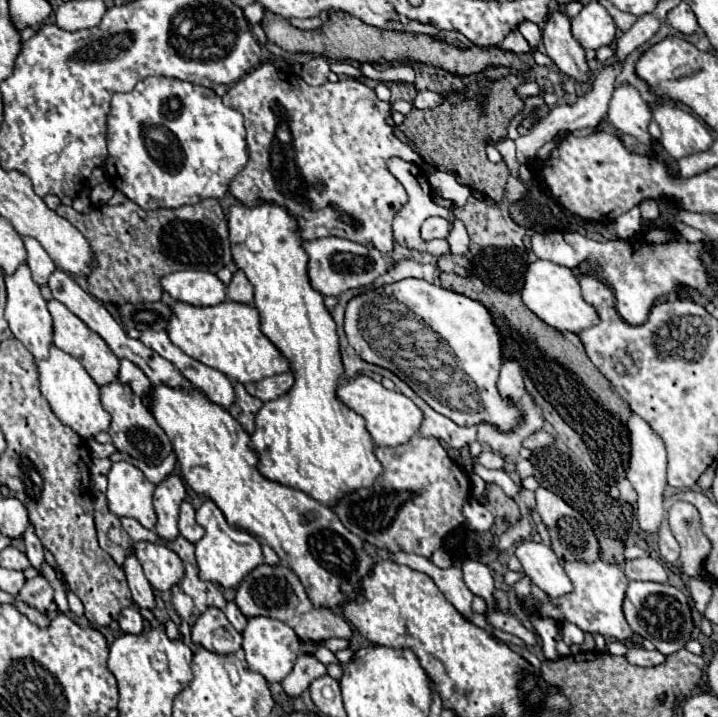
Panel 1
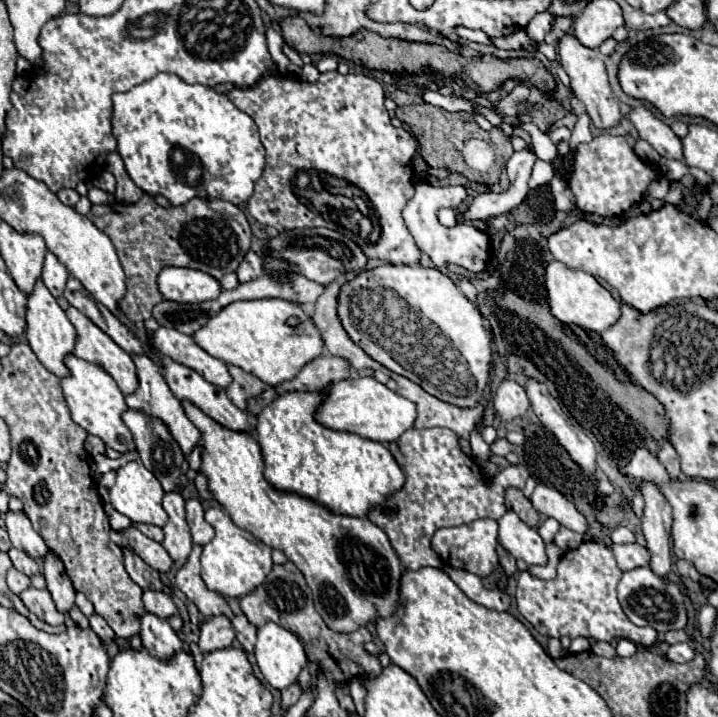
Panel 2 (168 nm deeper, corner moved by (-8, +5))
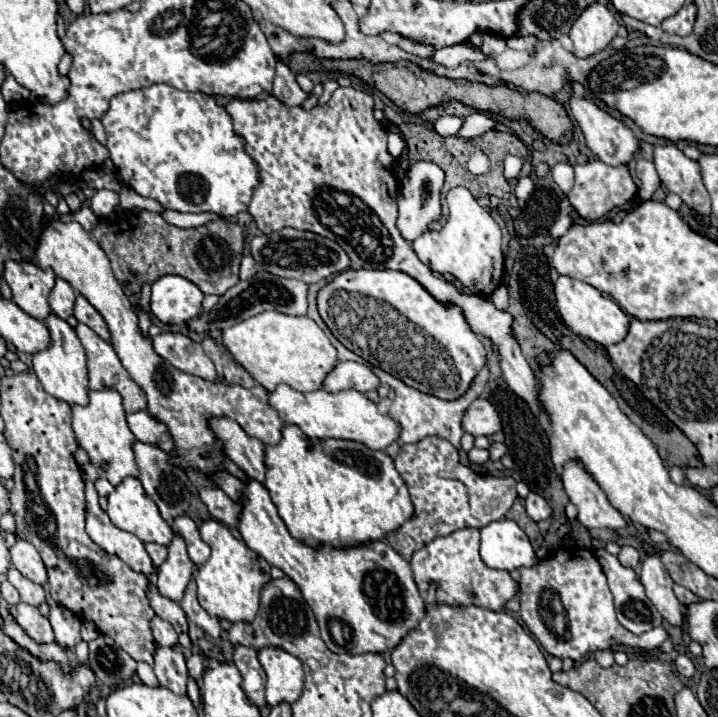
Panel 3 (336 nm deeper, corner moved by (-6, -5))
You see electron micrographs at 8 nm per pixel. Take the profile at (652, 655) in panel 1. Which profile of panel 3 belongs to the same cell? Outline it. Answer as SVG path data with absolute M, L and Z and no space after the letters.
M679 654L679 656L677 656L675 668L677 668L677 672L679 672L681 676L685 676L685 678L691 678L691 676L695 674L695 666L693 666L693 662L691 662L691 658L689 658L687 654Z

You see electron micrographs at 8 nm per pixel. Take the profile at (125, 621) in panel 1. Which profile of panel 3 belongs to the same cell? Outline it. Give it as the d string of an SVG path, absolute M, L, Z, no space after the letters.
M159 646L155 648L153 654L153 670L161 686L185 694L187 686L187 666L185 666L185 656L181 654L179 648L169 648L169 646Z

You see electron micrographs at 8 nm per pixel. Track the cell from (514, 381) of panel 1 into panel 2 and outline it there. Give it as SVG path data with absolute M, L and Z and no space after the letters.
M515 380L501 382L501 386L495 390L495 398L493 398L495 416L503 422L509 422L517 416L523 416L527 408L529 408L529 398L527 398L523 386L517 384Z

